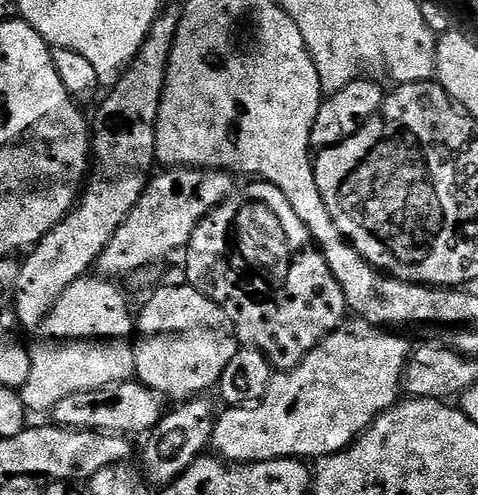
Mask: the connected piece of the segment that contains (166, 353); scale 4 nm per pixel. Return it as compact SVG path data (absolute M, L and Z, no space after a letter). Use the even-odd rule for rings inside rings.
M187 283L181 285L165 285L157 289L149 297L149 302L141 309L141 317L135 321L135 377L141 384L160 393L162 398L173 400L173 403L182 403L200 398L208 394L208 389L220 382L227 363L235 359L239 342L231 319L220 309L214 301L207 299L195 287Z

